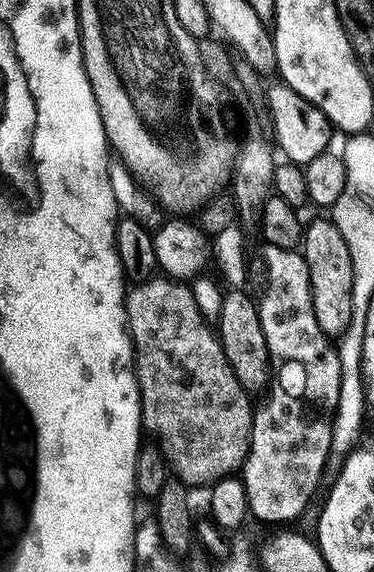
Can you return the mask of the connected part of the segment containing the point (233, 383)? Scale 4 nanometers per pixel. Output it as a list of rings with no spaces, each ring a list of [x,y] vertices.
[[[152,277],[146,283],[132,286],[125,295],[127,304],[127,330],[131,333],[131,344],[135,346],[135,376],[139,378],[139,400],[143,406],[143,426],[149,432],[152,431],[154,438],[161,445],[164,456],[169,460],[173,468],[173,475],[176,480],[190,485],[192,488],[206,488],[219,479],[226,479],[234,476],[242,468],[247,460],[247,454],[251,448],[251,425],[253,422],[253,406],[251,407],[252,396],[243,388],[241,381],[233,373],[229,361],[225,357],[223,347],[219,344],[219,336],[203,319],[197,309],[191,287],[186,282],[176,281],[166,277]]]

